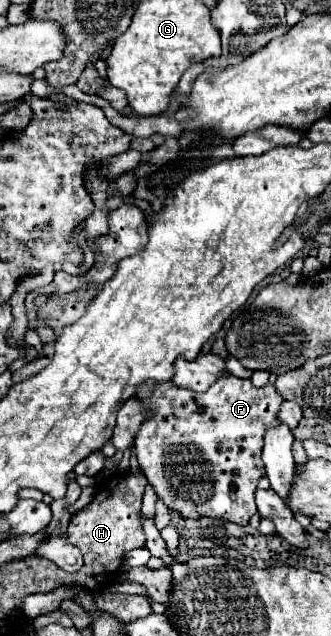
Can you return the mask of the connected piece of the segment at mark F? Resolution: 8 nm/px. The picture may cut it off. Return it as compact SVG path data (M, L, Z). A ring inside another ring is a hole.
M221 373L205 393L179 389L171 381L149 381L139 385L135 397L151 411L151 415L141 423L133 441L133 449L137 453L139 467L163 503L183 517L217 517L247 525L257 513L253 493L257 489L259 477L263 475L263 435L267 427L277 423L279 405L283 403L283 397L275 385L267 383L263 387L253 387L251 379Z

